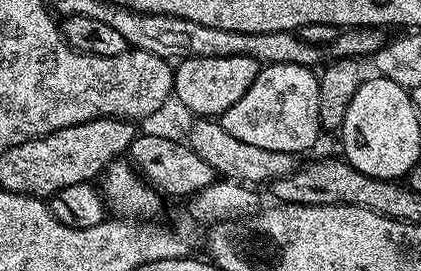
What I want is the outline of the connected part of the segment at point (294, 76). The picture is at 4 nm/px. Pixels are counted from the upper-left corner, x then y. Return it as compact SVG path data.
M271 63L262 66L251 89L219 116L219 122L227 133L247 141L258 149L275 149L279 153L300 156L309 151L323 135L319 121L318 76L303 65L279 65Z

